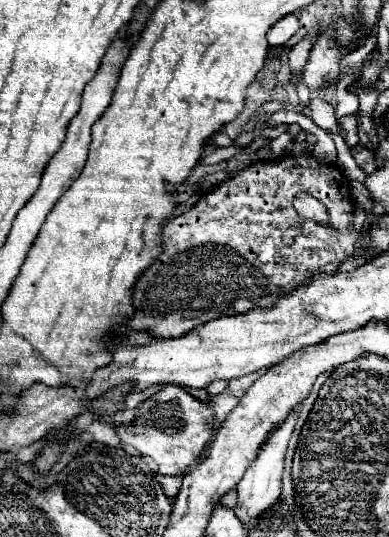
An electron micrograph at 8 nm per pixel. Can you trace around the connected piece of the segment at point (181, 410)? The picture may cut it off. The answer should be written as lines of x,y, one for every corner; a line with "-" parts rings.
167,385
137,407
135,423
119,429
123,447
133,447
143,457
149,457
161,475
179,475
189,463
193,463
211,439
213,409
203,401
191,397
183,387

